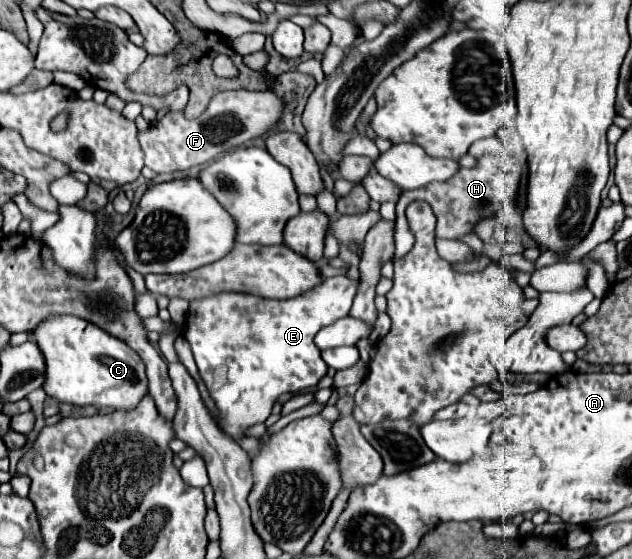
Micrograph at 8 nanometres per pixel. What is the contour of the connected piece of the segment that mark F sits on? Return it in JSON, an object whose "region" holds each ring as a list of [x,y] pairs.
{"region":[[[220,91],[216,93],[206,111],[194,119],[188,119],[184,111],[166,113],[164,125],[156,121],[146,131],[138,131],[138,143],[144,153],[144,165],[156,173],[184,171],[212,161],[220,153],[246,143],[252,137],[268,133],[282,115],[282,101],[272,91]]]}

